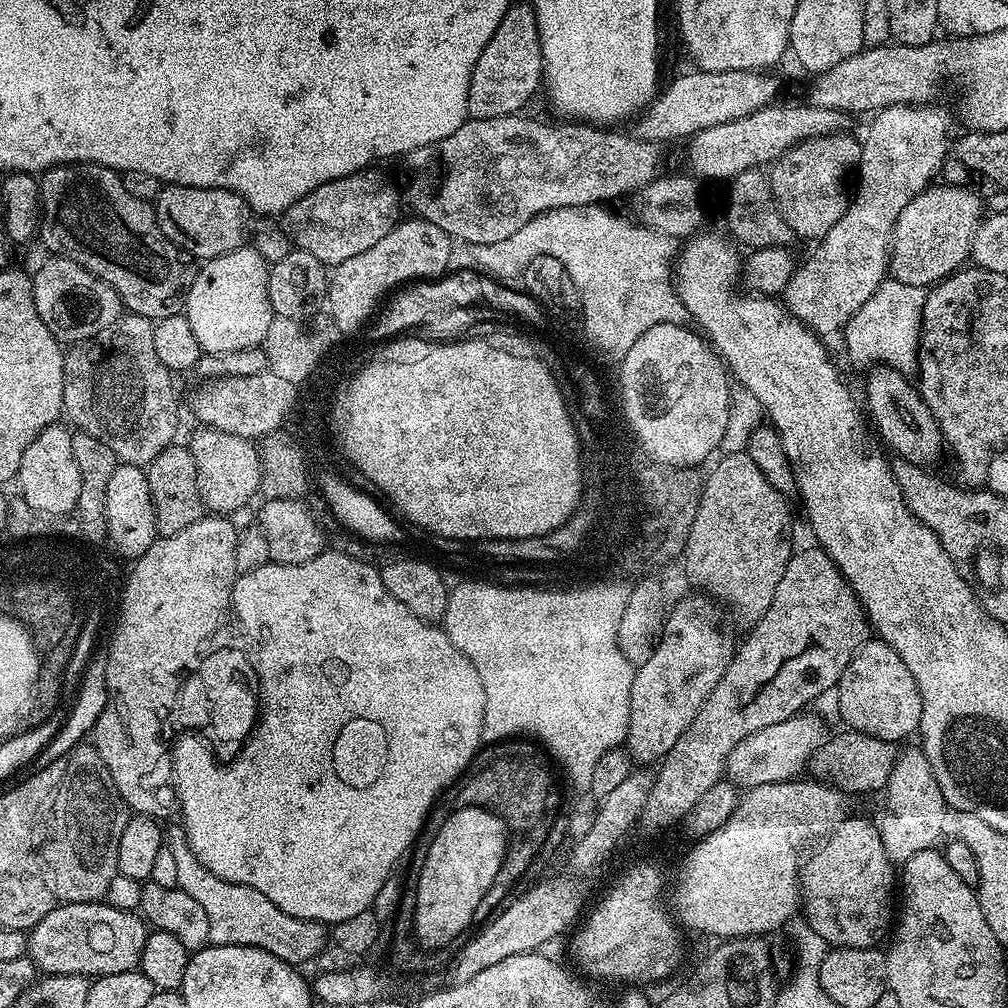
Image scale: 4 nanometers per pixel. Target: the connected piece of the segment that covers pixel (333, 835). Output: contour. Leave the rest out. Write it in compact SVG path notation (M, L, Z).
M326 550L318 558L314 558L310 562L286 564L283 565L283 568L281 568L279 564L264 562L261 568L252 568L245 576L244 573L237 575L236 585L232 587L232 610L239 627L241 624L241 626L244 627L245 634L256 643L254 667L258 677L258 719L251 736L243 741L241 748L244 749L241 750L240 757L238 757L233 764L216 764L215 758L212 757L211 750L203 744L205 741L201 739L199 735L184 734L184 737L182 737L177 744L175 741L174 747L170 752L170 772L174 777L178 809L180 808L181 814L184 815L184 817L182 817L182 823L185 833L188 835L190 850L197 856L198 861L200 861L206 870L212 871L218 878L225 879L226 882L238 883L242 886L250 886L254 890L259 890L261 894L266 894L266 898L270 898L270 902L274 902L274 906L278 906L278 910L286 910L286 914L290 914L294 918L317 920L319 924L335 926L338 922L346 922L346 918L354 918L354 914L362 914L371 909L372 903L375 901L375 896L382 890L383 884L396 872L396 863L398 863L403 856L405 859L406 853L413 847L417 837L425 827L425 820L437 803L437 801L435 801L436 795L438 795L451 780L457 779L456 781L459 781L465 769L475 760L477 752L479 752L482 747L486 690L482 690L482 678L478 678L478 670L474 670L470 658L466 658L456 649L454 642L450 642L450 638L444 633L443 627L418 618L414 614L410 614L410 610L406 610L406 606L402 606L402 602L398 602L398 598L394 598L394 594L390 594L390 590L386 590L386 586L380 577L380 568L377 567L377 565L367 564L364 560L355 560L354 557L347 556L344 552Z

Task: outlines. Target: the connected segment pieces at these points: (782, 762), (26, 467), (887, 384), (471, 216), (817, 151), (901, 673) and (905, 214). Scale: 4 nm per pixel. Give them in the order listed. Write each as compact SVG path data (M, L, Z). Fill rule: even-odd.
M797 714L774 726L766 726L738 742L726 761L726 776L741 789L797 779L809 767L809 761L826 741L824 724L816 716Z
M57 422L46 426L26 446L26 454L22 454L22 466L17 475L22 475L24 491L27 492L28 500L37 510L46 510L53 514L66 515L75 513L78 506L78 493L82 491L82 474L78 474L78 461L74 459L74 442L72 432L63 428L63 423Z
M876 366L869 372L872 373L869 374L868 381L864 384L864 400L868 403L868 412L872 415L872 420L876 423L881 438L897 452L895 455L899 459L908 460L912 464L921 466L932 466L940 455L945 455L946 448L942 443L938 422L934 418L934 414L930 414L930 406L926 406L926 402L920 397L919 387L913 381L911 384L908 381L911 379L907 375L887 366Z
M517 114L514 116L503 116L502 118L482 118L481 120L467 119L464 125L458 130L454 130L454 134L450 134L438 144L427 144L421 148L414 149L408 153L406 163L412 171L412 177L408 180L408 192L406 188L406 200L412 203L412 208L417 217L421 220L429 220L434 226L438 226L438 230L442 230L447 236L451 236L453 241L464 244L472 244L471 246L479 246L481 244L493 244L494 242L503 242L506 238L510 238L510 234L514 234L514 230L522 230L522 226L526 226L526 222L530 222L530 218L534 218L539 212L549 212L555 208L562 206L590 206L591 204L607 205L608 200L616 200L619 196L627 197L629 194L635 193L636 189L644 188L650 182L654 182L656 177L665 171L664 168L664 148L663 143L655 140L638 140L635 135L628 134L623 136L622 133L616 132L620 130L605 130L600 126L593 126L588 122L566 122L562 128L555 128L552 124L539 124L536 120L531 120L525 114Z
M847 131L831 132L829 136L815 136L788 148L771 165L772 196L778 210L790 226L793 237L818 242L838 223L838 218L848 208L849 189L844 189L844 179L853 175L860 162L859 139L847 136Z
M869 638L850 658L838 685L840 716L853 732L900 742L920 727L922 694L899 654L879 638Z
M936 182L917 194L898 214L896 225L892 231L890 245L891 279L927 289L929 286L945 280L953 272L965 267L972 255L972 239L976 236L976 228L982 219L982 201L971 187L947 182Z

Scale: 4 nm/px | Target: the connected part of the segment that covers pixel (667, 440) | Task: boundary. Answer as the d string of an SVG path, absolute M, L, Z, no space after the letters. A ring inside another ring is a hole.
M684 324L650 326L650 330L634 342L624 364L624 397L628 400L628 415L635 424L636 433L651 449L658 463L677 470L700 466L712 451L720 448L732 405L728 380L730 384L730 373L724 361L716 355L716 349L699 331L691 332Z

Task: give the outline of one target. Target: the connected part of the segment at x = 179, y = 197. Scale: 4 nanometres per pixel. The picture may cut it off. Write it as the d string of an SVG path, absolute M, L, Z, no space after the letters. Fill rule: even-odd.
M165 184L156 195L154 207L162 234L166 234L166 238L187 252L189 257L200 262L245 247L254 220L252 209L237 192L221 188Z

